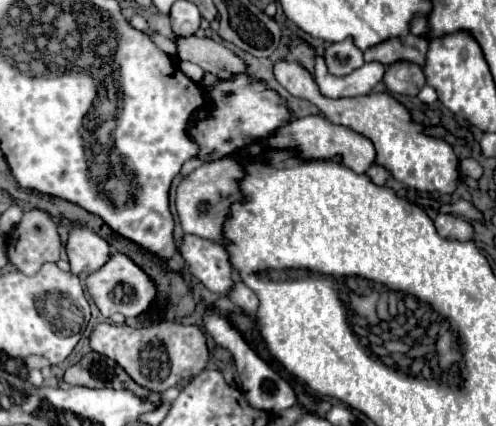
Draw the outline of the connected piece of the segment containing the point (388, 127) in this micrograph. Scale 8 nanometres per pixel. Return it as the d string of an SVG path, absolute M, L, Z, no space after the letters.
M284 59L274 63L274 77L290 95L314 103L332 123L346 125L368 137L376 147L376 163L384 165L396 181L404 183L406 187L414 187L416 191L422 193L432 193L432 191L452 193L456 189L456 179L460 177L460 171L458 171L458 157L454 155L452 147L444 139L422 133L424 125L412 121L410 111L390 93L370 93L358 97L330 99L320 93L308 69L304 69L296 61L284 61Z

